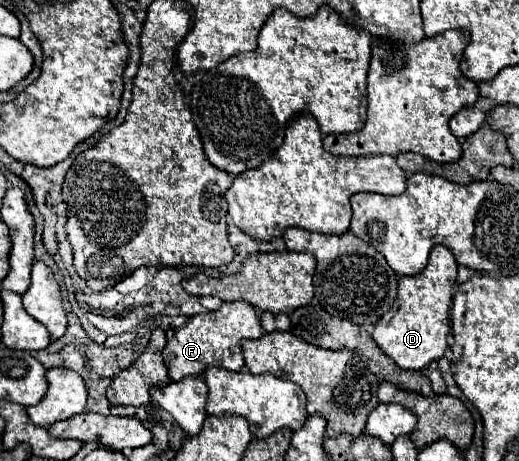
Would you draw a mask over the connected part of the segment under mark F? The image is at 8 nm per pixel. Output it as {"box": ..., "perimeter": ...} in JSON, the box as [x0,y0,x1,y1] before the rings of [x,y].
{"box":[162,301,264,381],"perimeter":[[[246,301],[224,303],[218,311],[194,315],[184,327],[180,327],[174,337],[162,349],[164,363],[168,367],[170,379],[180,381],[188,375],[202,375],[208,365],[224,367],[230,371],[240,371],[244,367],[244,357],[240,351],[240,341],[260,337],[264,331],[260,327],[260,317],[256,309]]]}

